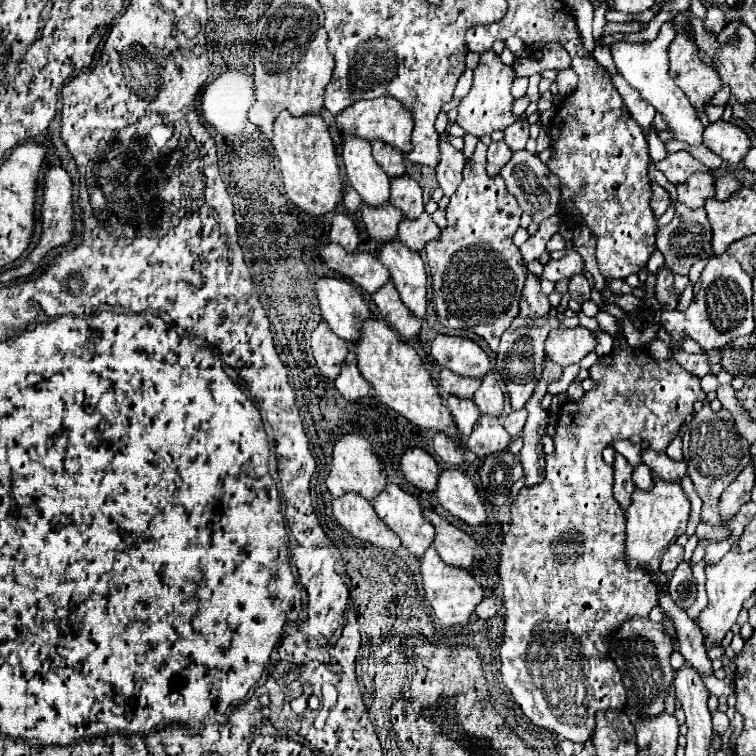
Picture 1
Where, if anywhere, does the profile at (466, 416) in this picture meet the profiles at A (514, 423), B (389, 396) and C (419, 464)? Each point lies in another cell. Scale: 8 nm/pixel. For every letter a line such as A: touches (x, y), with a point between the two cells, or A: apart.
A: apart
B: touches (453, 418)
C: apart

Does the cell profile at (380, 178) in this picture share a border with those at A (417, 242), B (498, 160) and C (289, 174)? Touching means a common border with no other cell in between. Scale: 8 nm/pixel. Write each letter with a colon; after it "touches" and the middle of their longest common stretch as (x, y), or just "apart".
A: apart
B: apart
C: touches (341, 170)

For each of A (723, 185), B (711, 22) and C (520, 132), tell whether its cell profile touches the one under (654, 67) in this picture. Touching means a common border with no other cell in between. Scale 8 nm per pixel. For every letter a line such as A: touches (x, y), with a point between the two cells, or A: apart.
A: apart
B: apart
C: apart

